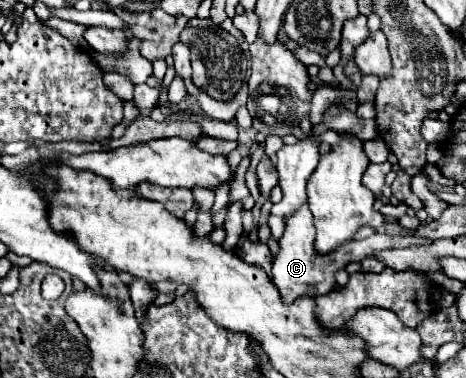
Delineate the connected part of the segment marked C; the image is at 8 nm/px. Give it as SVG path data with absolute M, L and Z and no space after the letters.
M302 208L302 212L296 212L290 220L286 220L286 230L284 230L284 236L280 238L278 244L280 244L280 254L274 258L274 266L272 266L274 284L276 284L278 292L282 294L282 302L286 306L292 306L294 300L308 294L308 288L314 288L314 296L322 296L322 294L330 292L336 284L336 280L334 280L336 272L346 268L350 262L360 262L364 258L370 258L374 252L388 250L388 248L408 248L414 244L430 244L430 240L418 240L414 236L374 234L366 240L344 244L340 250L334 250L330 256L318 256L312 248L312 244L314 244L312 216L310 216L308 208Z

